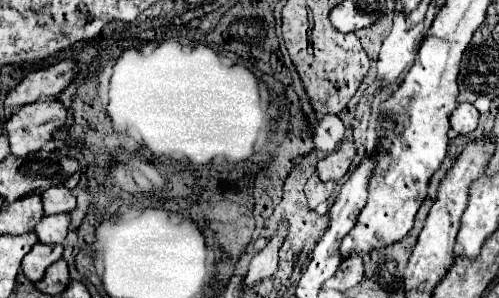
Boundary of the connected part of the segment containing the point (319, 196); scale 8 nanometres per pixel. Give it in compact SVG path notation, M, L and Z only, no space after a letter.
M312 176L306 182L306 186L304 186L304 192L306 192L306 198L308 198L310 210L314 210L318 204L326 202L332 196L334 186L336 186L336 182L322 182L318 176Z

